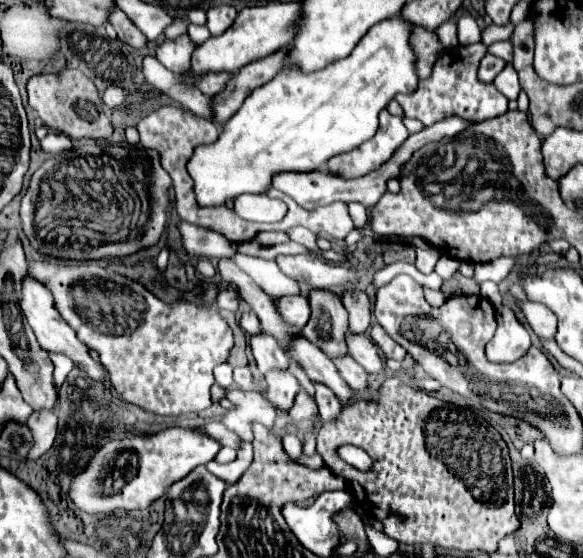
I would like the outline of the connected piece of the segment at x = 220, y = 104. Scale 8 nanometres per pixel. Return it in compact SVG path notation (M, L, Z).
M283 50L255 60L247 66L243 66L237 74L233 74L233 78L227 82L227 88L223 88L223 92L219 96L211 98L211 110L215 112L215 120L217 124L225 124L225 120L229 120L239 106L243 104L243 100L259 86L267 84L283 66Z

